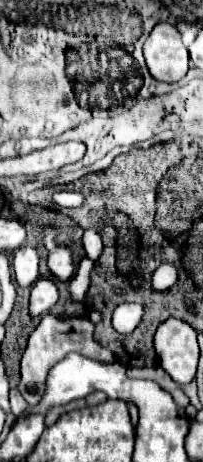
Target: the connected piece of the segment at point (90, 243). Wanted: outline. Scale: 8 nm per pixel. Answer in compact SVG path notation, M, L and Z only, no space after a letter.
M87 228L85 230L85 234L83 234L83 246L85 246L85 252L89 254L91 260L97 260L101 256L103 244L101 244L101 236L99 236L99 232L95 228Z

